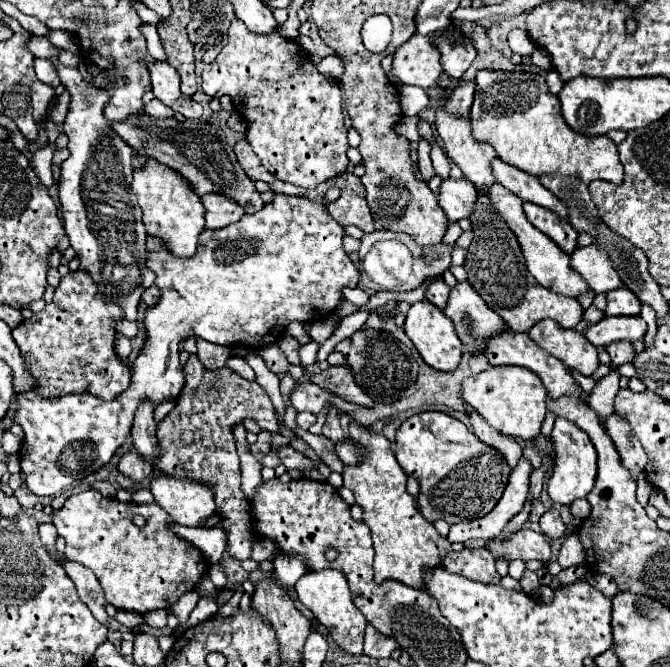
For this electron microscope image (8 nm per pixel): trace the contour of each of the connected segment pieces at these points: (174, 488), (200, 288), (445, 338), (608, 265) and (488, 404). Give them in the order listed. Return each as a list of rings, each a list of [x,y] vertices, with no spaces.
[[[155,475],[151,479],[151,493],[155,501],[179,525],[199,527],[201,521],[215,511],[215,493],[203,481],[191,477]]]
[[[338,187],[330,188],[325,194],[324,203],[275,193],[273,201],[265,203],[263,209],[255,213],[245,213],[235,225],[215,231],[205,229],[199,235],[197,255],[193,259],[171,257],[171,253],[167,253],[163,245],[157,245],[157,241],[151,241],[149,237],[147,267],[157,275],[155,285],[161,289],[161,299],[155,307],[147,309],[147,341],[133,363],[133,377],[129,389],[111,403],[99,401],[97,397],[91,397],[87,393],[63,395],[55,399],[45,399],[37,393],[17,395],[19,411],[15,415],[15,423],[19,423],[25,431],[19,459],[23,481],[31,489],[31,493],[39,497],[53,497],[65,487],[69,487],[71,481],[79,481],[95,473],[97,469],[109,463],[121,443],[129,437],[135,409],[143,399],[151,399],[151,403],[157,405],[181,393],[185,385],[185,377],[179,365],[181,341],[189,337],[201,337],[215,345],[247,347],[249,351],[259,351],[267,343],[275,343],[285,333],[289,323],[315,323],[325,319],[325,315],[331,315],[333,309],[337,309],[343,301],[341,291],[345,287],[357,287],[359,283],[359,271],[343,251],[343,227],[339,227],[339,223],[335,223],[327,211],[327,203],[337,200],[340,193]]]
[[[427,299],[411,305],[411,309],[407,311],[407,319],[405,319],[403,329],[427,365],[431,365],[439,371],[451,371],[459,365],[461,341],[459,341],[459,337],[455,337],[455,329],[451,325],[451,319],[447,319],[445,313],[439,307],[435,307],[433,303],[429,303]]]
[[[595,243],[577,247],[575,253],[571,253],[569,265],[583,277],[583,281],[587,281],[589,289],[593,289],[595,293],[607,293],[621,287],[621,279],[613,269],[613,261]]]
[[[489,367],[463,381],[461,397],[471,405],[489,425],[503,435],[531,441],[539,435],[541,423],[547,413],[547,389],[541,379],[525,367]]]

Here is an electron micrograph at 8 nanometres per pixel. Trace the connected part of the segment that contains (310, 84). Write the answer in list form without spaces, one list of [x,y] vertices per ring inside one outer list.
[[[239,19],[231,21],[227,33],[227,45],[221,49],[217,59],[203,69],[203,91],[209,97],[229,95],[233,99],[235,111],[247,123],[245,139],[261,159],[263,167],[279,177],[281,181],[293,183],[297,187],[313,189],[319,183],[325,183],[333,177],[339,177],[347,171],[347,129],[343,125],[341,109],[341,89],[337,83],[329,83],[315,69],[311,53],[293,39],[281,37],[277,31],[271,33],[253,33]]]

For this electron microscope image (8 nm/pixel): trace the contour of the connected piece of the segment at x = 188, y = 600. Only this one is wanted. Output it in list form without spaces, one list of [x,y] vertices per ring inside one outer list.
[[[189,591],[189,593],[181,595],[181,599],[171,607],[171,609],[173,609],[173,615],[179,619],[179,627],[177,627],[175,633],[181,633],[181,631],[185,629],[185,623],[187,623],[187,619],[189,619],[189,613],[195,609],[197,601],[199,601],[199,593]]]

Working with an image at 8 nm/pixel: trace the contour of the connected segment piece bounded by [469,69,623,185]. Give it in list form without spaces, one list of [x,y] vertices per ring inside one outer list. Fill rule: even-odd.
[[[479,71],[475,89],[475,101],[471,107],[471,123],[473,123],[473,137],[479,141],[487,141],[495,151],[497,157],[515,165],[517,169],[529,175],[547,175],[547,173],[563,173],[563,175],[577,175],[583,183],[594,180],[605,180],[615,185],[623,181],[623,165],[617,155],[617,145],[607,137],[585,137],[581,133],[573,133],[573,129],[565,123],[559,107],[557,95],[553,95],[545,83],[543,75],[537,73],[523,73],[523,71]]]

